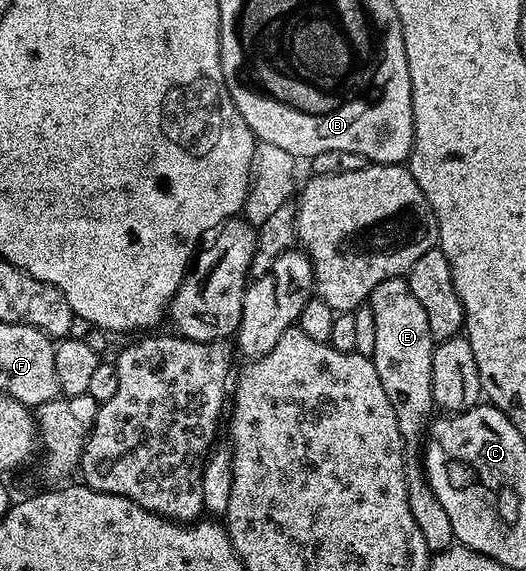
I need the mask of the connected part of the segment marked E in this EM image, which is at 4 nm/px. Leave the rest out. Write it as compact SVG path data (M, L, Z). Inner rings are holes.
M400 276L379 282L379 286L371 290L367 306L371 314L375 314L375 350L371 357L375 374L379 374L379 382L383 382L383 391L391 401L391 410L395 410L395 422L399 422L399 434L405 444L407 502L411 506L415 526L419 526L423 534L423 542L427 542L430 553L436 554L452 548L455 541L451 518L447 518L443 506L439 506L439 498L435 498L425 478L423 456L418 451L435 416L431 390L431 358L435 341L431 325L427 323L427 313L422 304L416 300L415 294L411 294L408 279Z

